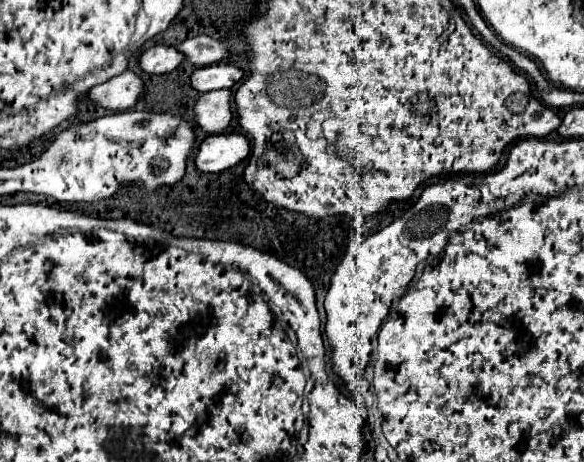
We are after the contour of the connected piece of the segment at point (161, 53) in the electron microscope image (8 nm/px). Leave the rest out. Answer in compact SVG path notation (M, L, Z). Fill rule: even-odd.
M155 45L147 51L143 51L143 55L139 59L139 65L145 73L163 75L163 73L175 71L183 61L185 61L185 55L181 51L177 51L175 47Z

